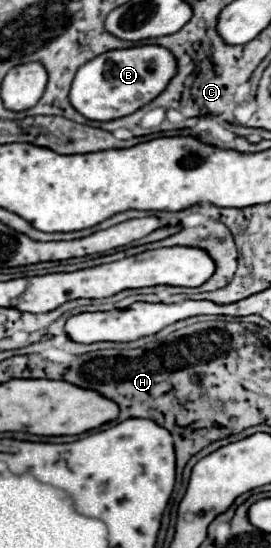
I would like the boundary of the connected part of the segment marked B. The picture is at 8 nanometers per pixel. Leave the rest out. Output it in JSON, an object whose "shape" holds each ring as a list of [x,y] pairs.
{"shape":[[[144,44],[124,50],[110,50],[86,62],[74,76],[70,104],[88,120],[116,120],[152,102],[176,76],[178,62],[164,46]]]}

